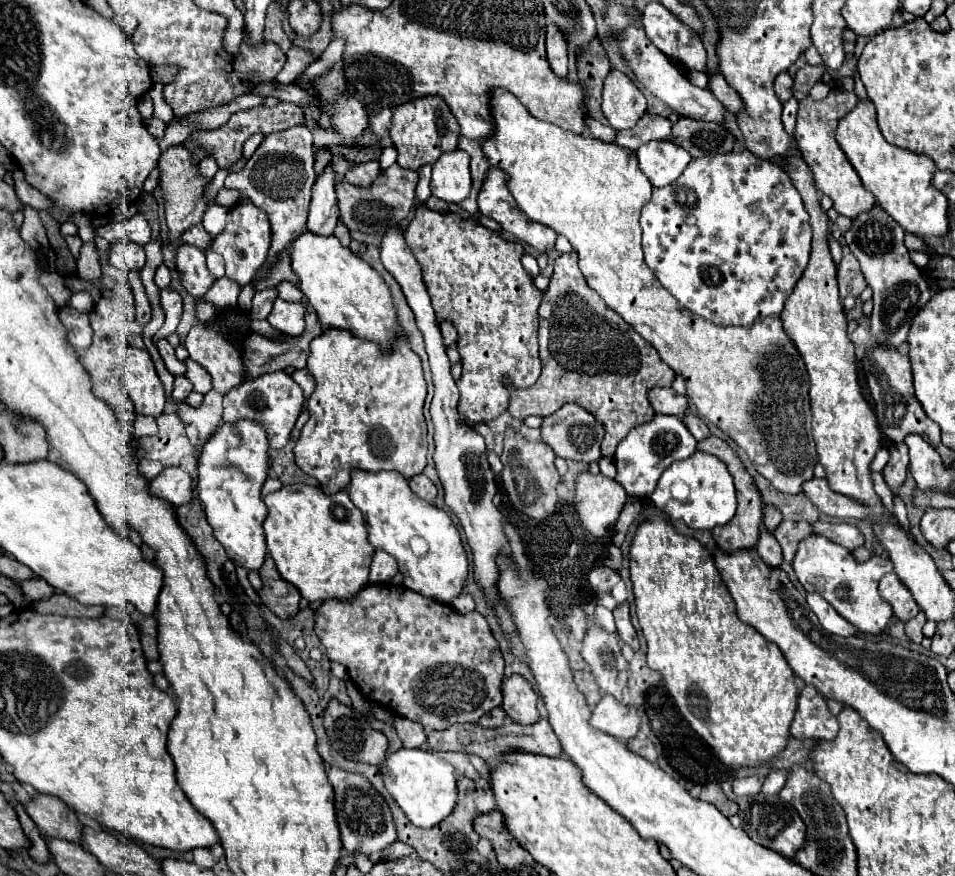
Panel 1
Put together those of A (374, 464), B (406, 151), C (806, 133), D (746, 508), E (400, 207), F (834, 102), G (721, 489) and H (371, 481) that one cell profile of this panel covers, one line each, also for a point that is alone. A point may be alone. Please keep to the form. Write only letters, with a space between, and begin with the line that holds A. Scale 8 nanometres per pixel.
A
B
C F
D
E
G
H

